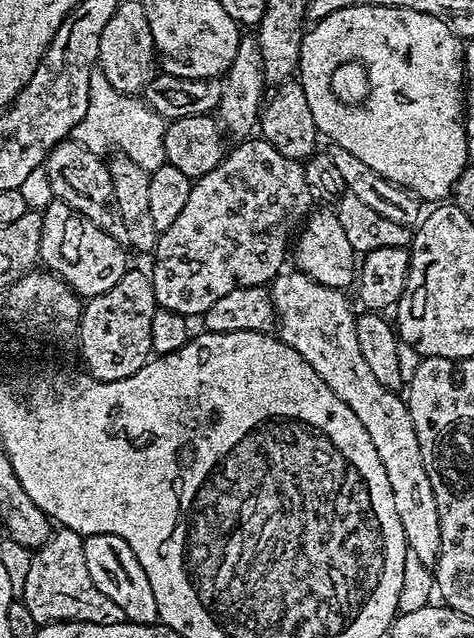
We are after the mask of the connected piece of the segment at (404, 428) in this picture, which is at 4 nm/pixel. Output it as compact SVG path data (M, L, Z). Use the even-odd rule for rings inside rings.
M298 270L284 271L276 276L269 284L271 301L275 307L277 317L277 335L317 374L321 374L321 382L357 414L361 426L369 430L369 439L372 440L377 455L381 457L381 466L385 466L385 478L389 478L389 490L393 490L393 506L397 506L397 518L401 518L401 526L405 530L407 539L407 550L417 554L421 562L428 566L434 565L439 556L441 546L441 518L437 514L437 498L433 498L433 486L429 486L429 474L425 474L425 462L421 462L421 446L417 446L417 430L413 430L413 418L407 409L407 401L399 392L390 392L377 378L373 378L373 373L369 370L365 358L361 355L361 345L357 342L357 326L355 318L356 309L351 309L351 304L346 300L344 293L337 288L321 286L313 278L309 278Z

